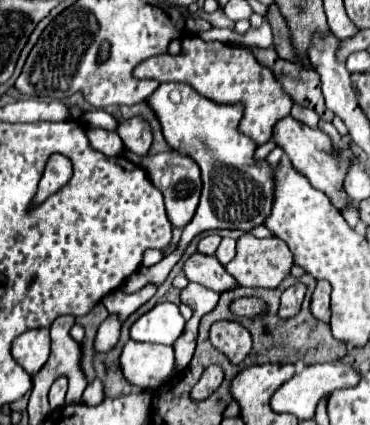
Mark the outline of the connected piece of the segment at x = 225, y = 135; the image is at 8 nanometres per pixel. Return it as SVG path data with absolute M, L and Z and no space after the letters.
M174 82L160 84L156 92L148 96L148 104L154 110L170 148L190 156L202 170L204 188L200 204L194 218L182 230L178 252L182 252L196 234L206 230L228 228L248 232L250 228L260 226L272 208L272 168L264 160L252 160L256 144L238 132L242 106L214 104L200 96L192 86Z

